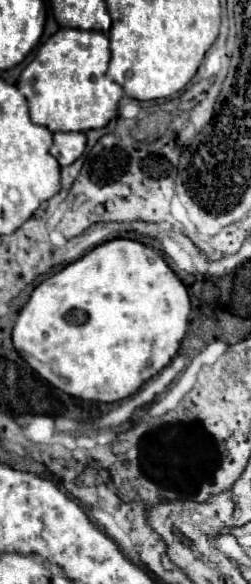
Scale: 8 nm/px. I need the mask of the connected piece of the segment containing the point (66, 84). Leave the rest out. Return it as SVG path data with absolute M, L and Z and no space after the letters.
M59 28L39 50L35 60L21 72L17 88L23 92L29 104L29 114L35 124L47 126L51 132L87 132L103 128L117 116L117 104L123 96L123 88L105 76L109 64L109 38L101 32Z

